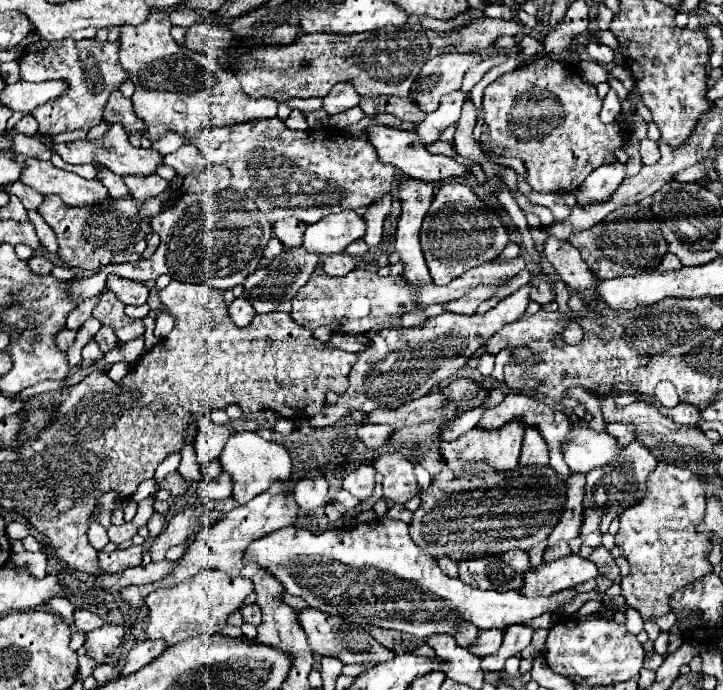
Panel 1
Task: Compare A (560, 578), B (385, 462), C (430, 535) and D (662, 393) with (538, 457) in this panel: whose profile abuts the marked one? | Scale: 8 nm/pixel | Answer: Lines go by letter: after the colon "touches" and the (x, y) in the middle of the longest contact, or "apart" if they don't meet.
A: apart
B: apart
C: touches (533, 465)
D: apart

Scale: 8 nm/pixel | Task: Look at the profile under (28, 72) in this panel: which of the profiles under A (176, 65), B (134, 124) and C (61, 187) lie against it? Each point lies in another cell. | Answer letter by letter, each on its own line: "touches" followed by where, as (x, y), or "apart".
A: touches (120, 62)
B: touches (107, 101)
C: apart

